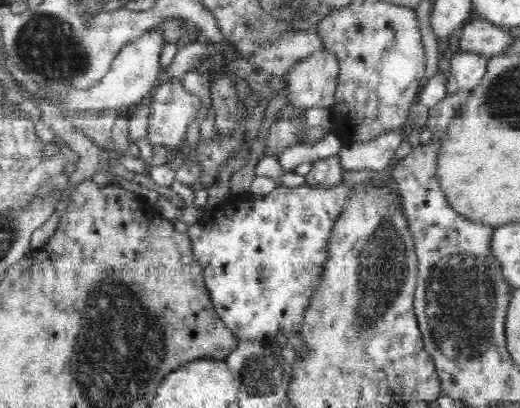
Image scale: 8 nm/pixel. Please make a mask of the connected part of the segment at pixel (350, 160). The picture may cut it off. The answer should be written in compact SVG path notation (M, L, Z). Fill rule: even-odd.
M411 126L408 131L384 132L379 138L364 143L344 145L337 156L340 158L344 173L354 170L374 170L383 172L390 164L396 150L408 140Z

